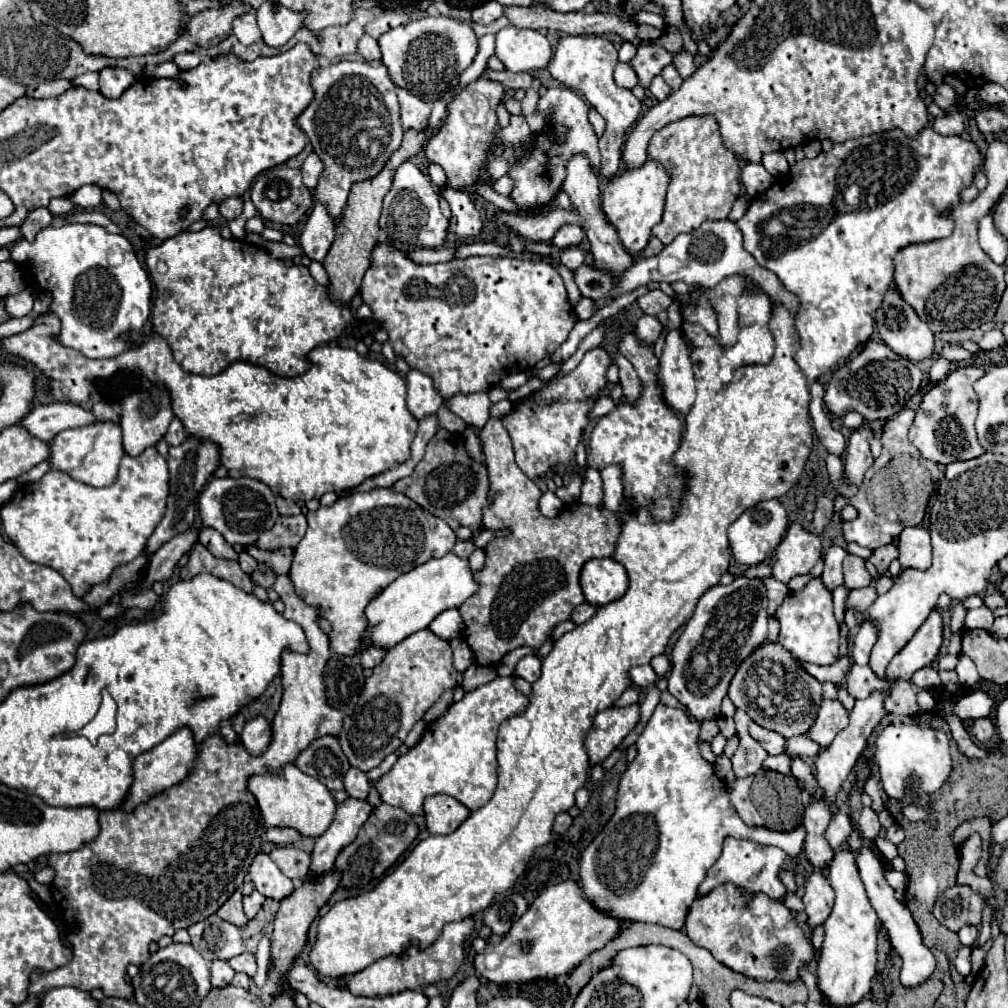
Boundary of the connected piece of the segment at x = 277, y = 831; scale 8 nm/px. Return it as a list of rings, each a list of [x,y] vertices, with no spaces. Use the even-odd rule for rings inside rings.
[[[268,828],[266,838],[268,838],[270,842],[278,844],[278,846],[286,846],[286,844],[298,842],[302,836],[300,836],[296,830],[292,830],[292,828]]]

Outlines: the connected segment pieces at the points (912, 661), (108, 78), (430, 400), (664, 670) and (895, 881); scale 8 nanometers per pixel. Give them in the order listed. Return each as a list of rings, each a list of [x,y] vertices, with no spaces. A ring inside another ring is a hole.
[[[932,612],[926,622],[918,628],[918,632],[912,636],[912,640],[892,658],[888,664],[888,682],[896,680],[910,680],[912,674],[924,666],[928,666],[942,644],[942,616],[938,612]]]
[[[104,68],[104,70],[100,70],[100,92],[106,98],[120,98],[120,94],[124,90],[128,90],[128,86],[132,86],[132,82],[136,82],[136,78],[126,68]]]
[[[410,370],[406,376],[406,382],[408,382],[406,406],[408,406],[410,414],[416,420],[426,418],[428,414],[436,414],[444,400],[440,396],[440,392],[434,388],[432,380],[418,370]]]
[[[665,654],[652,658],[650,664],[660,677],[665,677],[670,671],[670,663]]]
[[[888,870],[886,872],[886,880],[894,890],[904,890],[908,884],[908,874],[906,872],[898,872],[898,870]]]

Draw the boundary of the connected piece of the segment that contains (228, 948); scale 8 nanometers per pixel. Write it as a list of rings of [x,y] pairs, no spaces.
[[[216,914],[192,924],[188,928],[188,934],[192,938],[192,946],[206,960],[228,960],[246,952],[246,946],[240,938],[240,928],[224,922]]]

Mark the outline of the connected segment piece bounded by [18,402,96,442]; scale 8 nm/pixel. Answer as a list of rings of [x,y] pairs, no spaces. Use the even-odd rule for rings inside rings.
[[[54,402],[46,406],[36,406],[24,416],[18,426],[28,430],[34,438],[40,438],[44,442],[50,442],[58,432],[68,430],[68,428],[78,428],[92,424],[94,414],[84,410],[82,406],[76,404],[66,404],[66,402]]]

